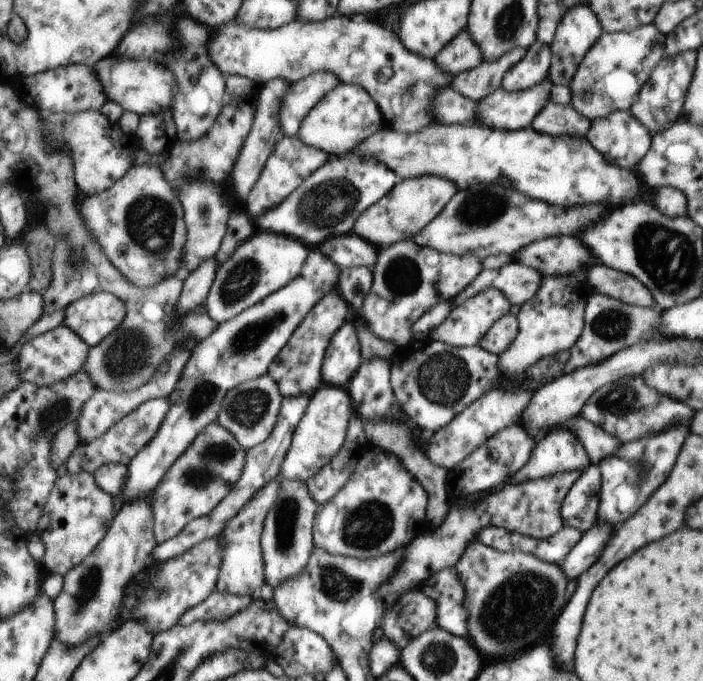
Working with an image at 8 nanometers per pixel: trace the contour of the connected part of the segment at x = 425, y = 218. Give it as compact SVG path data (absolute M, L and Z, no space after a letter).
M433 175L402 179L398 183L399 186L395 186L395 190L391 190L391 194L387 194L387 198L381 197L379 202L374 202L375 206L371 206L371 210L367 210L367 214L363 214L363 218L359 218L359 226L355 226L355 230L350 230L351 234L366 240L377 250L399 241L411 241L425 225L438 216L441 210L445 208L447 201L457 192L457 187L451 181Z

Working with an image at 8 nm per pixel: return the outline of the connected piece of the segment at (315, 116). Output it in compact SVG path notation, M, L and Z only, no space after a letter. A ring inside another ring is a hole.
M341 83L306 114L296 134L301 143L322 150L329 156L347 155L367 137L384 125L381 109L371 94L355 83Z

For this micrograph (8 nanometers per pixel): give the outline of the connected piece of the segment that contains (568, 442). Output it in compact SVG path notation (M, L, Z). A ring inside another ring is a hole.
M565 427L553 428L535 442L527 462L507 481L523 482L584 470L590 463L586 449L574 431Z

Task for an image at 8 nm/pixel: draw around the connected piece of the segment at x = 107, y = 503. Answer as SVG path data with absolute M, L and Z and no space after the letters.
M66 473L59 477L46 502L37 530L37 536L45 548L40 563L44 572L60 574L64 578L68 572L93 554L117 515L113 495L105 492L98 485L91 473L76 475Z

